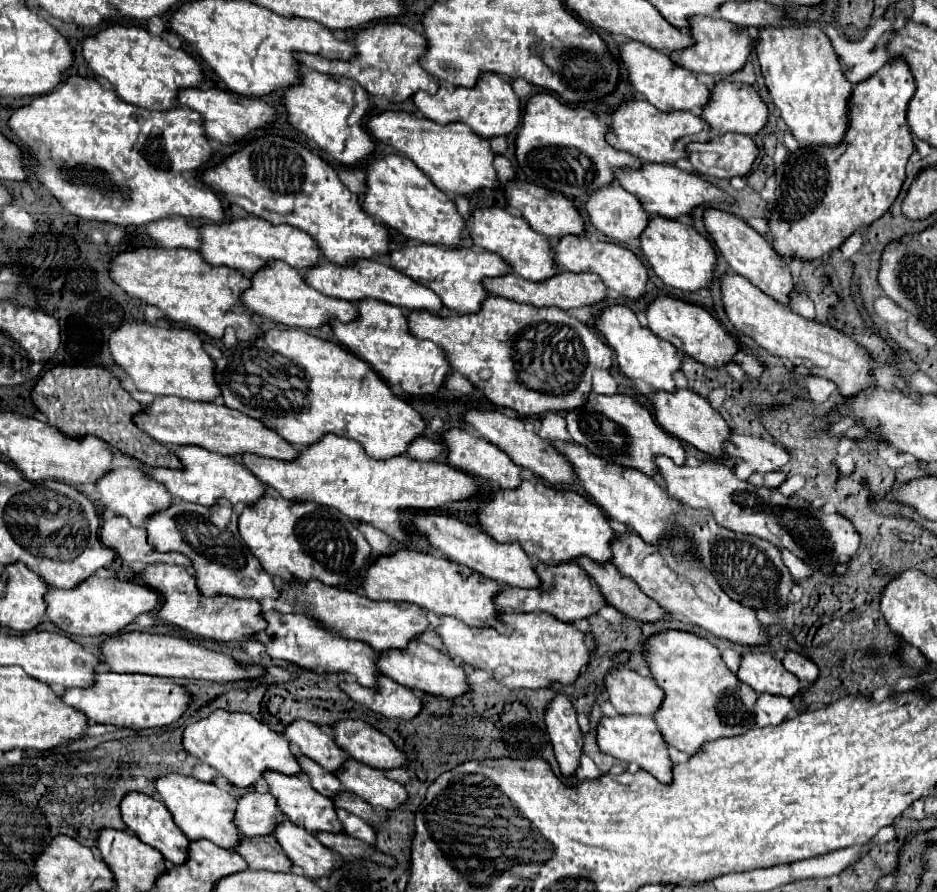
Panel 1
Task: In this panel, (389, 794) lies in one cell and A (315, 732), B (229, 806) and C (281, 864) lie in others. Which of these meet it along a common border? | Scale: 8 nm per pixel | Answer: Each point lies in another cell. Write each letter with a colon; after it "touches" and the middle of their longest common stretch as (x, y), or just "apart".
A: touches (343, 765)
B: apart
C: apart

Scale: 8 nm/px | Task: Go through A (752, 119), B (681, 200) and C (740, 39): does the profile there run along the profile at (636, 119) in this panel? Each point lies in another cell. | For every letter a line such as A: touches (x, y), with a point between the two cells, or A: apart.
A: touches (707, 122)
B: touches (658, 163)
C: apart

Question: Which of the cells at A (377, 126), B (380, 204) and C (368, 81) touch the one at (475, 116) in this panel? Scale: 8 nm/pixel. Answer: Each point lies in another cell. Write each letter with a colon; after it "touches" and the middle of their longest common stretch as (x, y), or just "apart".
A: touches (456, 122)
B: apart
C: touches (426, 91)

